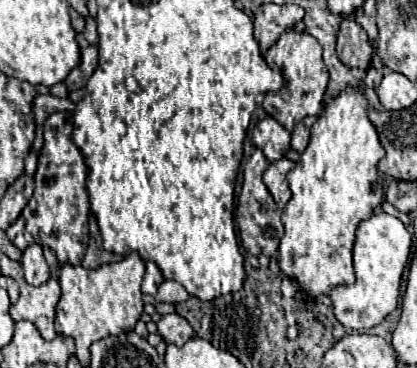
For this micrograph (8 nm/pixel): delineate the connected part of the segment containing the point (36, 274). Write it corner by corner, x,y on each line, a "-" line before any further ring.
30,245
24,255
22,255
22,267
24,267
24,277
30,285
40,287
50,279
50,269
48,263
42,255
40,245

